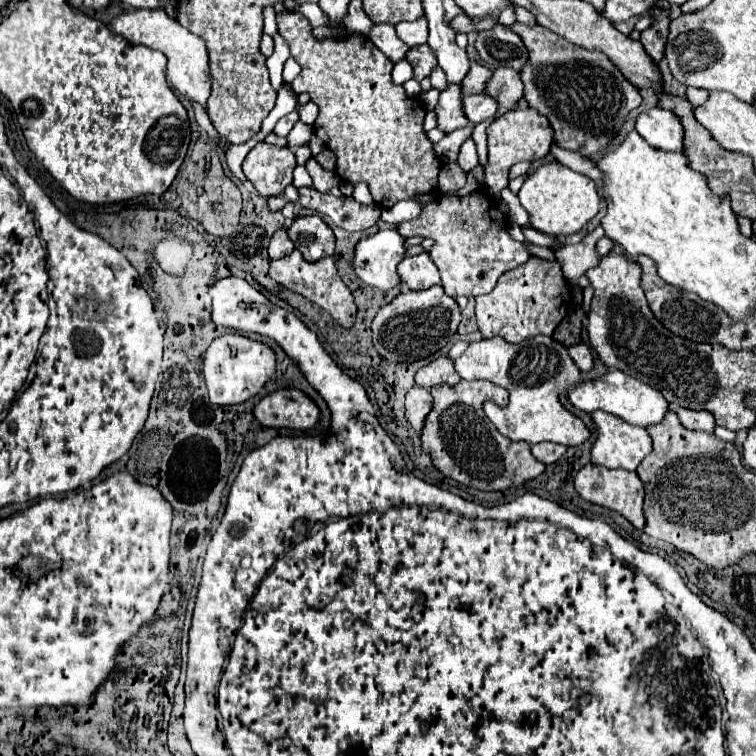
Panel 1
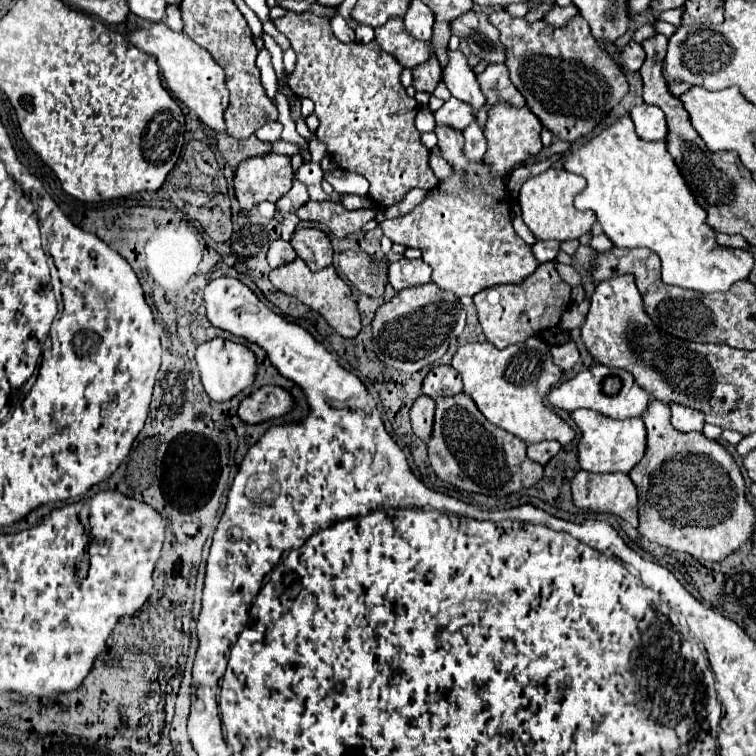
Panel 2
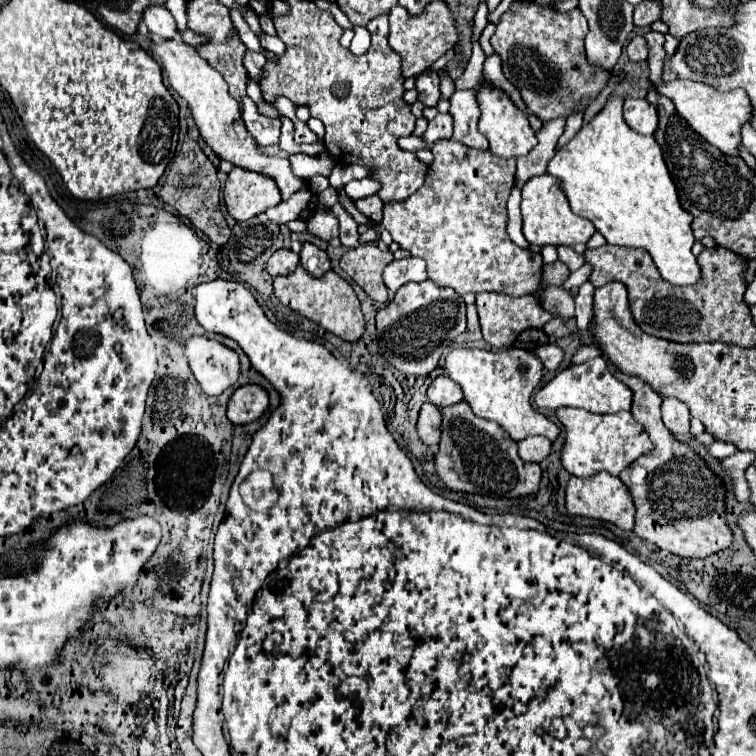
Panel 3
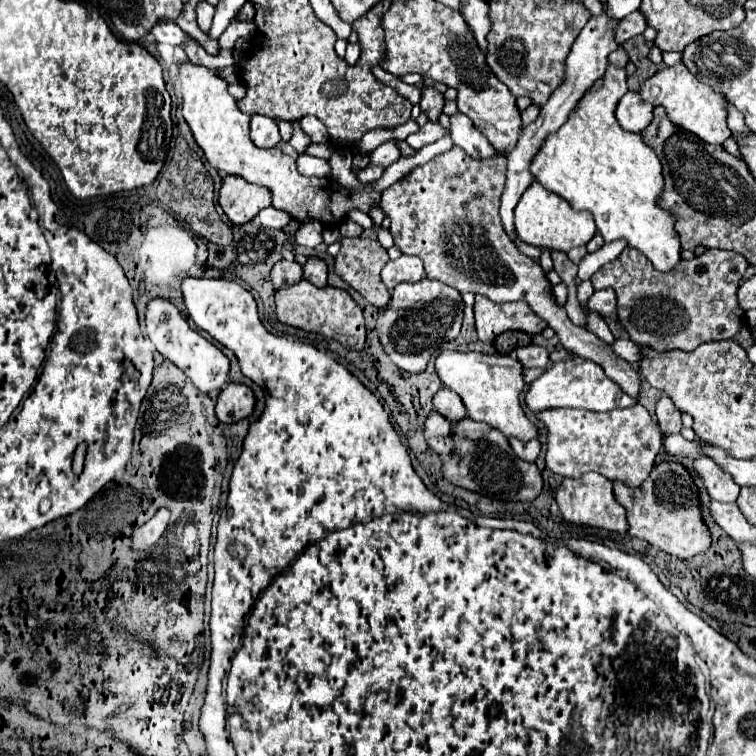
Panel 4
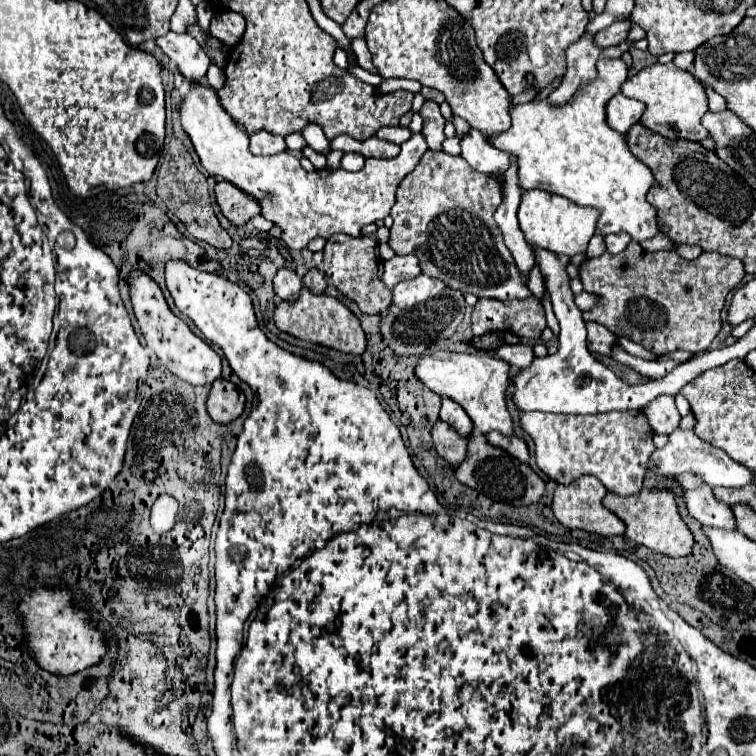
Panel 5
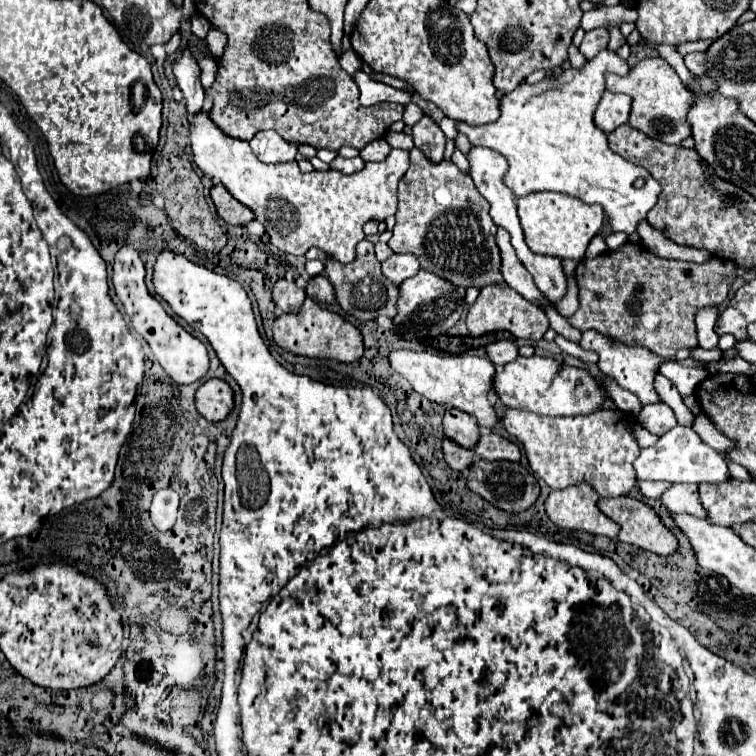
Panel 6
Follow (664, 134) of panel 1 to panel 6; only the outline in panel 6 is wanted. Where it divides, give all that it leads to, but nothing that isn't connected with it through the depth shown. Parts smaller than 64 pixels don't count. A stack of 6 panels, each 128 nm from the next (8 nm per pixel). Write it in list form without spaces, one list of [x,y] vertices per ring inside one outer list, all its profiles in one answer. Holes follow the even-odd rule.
[[[604,92],[602,100],[598,102],[598,108],[594,112],[596,126],[604,134],[610,134],[618,126],[626,124],[628,122],[628,108],[630,108],[630,104],[632,104],[632,100],[628,100],[628,96],[624,96],[624,94]]]

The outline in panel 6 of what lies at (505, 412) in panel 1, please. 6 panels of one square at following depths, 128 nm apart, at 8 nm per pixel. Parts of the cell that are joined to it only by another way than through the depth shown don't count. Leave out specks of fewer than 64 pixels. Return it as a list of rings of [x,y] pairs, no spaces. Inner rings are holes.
[[[392,350],[388,354],[388,360],[390,360],[390,366],[398,374],[402,374],[420,396],[428,398],[434,404],[458,408],[462,412],[474,414],[480,426],[494,428],[496,414],[494,414],[494,408],[490,406],[490,402],[486,400],[486,394],[492,388],[494,366],[487,357],[470,356],[469,354],[439,356],[430,352]]]

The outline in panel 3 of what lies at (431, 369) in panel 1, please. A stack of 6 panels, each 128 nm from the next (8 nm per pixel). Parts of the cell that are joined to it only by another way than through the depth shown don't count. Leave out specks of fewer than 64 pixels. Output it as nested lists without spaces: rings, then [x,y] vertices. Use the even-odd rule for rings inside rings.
[[[438,376],[436,380],[432,380],[430,388],[428,388],[428,400],[438,406],[438,408],[446,408],[446,406],[454,406],[458,402],[464,400],[460,386],[452,384],[452,380],[448,380],[448,376]]]

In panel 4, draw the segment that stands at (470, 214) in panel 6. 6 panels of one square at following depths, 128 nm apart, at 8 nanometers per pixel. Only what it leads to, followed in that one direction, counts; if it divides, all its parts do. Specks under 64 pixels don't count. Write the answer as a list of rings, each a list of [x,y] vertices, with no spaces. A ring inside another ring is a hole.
[[[452,148],[450,152],[434,156],[430,162],[416,166],[412,172],[408,172],[404,178],[394,182],[390,188],[384,190],[382,194],[382,210],[384,214],[392,220],[390,232],[394,236],[394,244],[402,250],[402,254],[416,254],[424,262],[424,270],[428,278],[436,278],[452,288],[456,288],[460,294],[472,292],[472,294],[482,294],[490,298],[492,302],[516,302],[524,300],[528,306],[548,322],[548,326],[556,332],[560,344],[588,360],[594,360],[604,368],[604,372],[618,384],[622,386],[624,392],[630,396],[638,398],[640,390],[640,374],[622,358],[618,358],[606,342],[602,342],[596,334],[590,330],[584,330],[580,326],[574,326],[570,318],[566,316],[566,310],[560,308],[554,300],[554,296],[548,292],[550,282],[542,274],[542,268],[538,262],[530,260],[524,256],[508,238],[500,224],[500,192],[504,188],[504,172],[506,172],[506,156],[498,154],[492,160],[472,160],[470,156],[464,156],[462,148]]]

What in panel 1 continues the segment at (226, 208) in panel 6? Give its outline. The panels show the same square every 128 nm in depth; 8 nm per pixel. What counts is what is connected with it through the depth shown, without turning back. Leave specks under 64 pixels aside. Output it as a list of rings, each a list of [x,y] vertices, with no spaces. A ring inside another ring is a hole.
[[[266,142],[256,144],[242,164],[246,180],[250,180],[258,194],[266,198],[282,194],[282,190],[292,182],[294,168],[296,160],[290,148],[270,146]]]

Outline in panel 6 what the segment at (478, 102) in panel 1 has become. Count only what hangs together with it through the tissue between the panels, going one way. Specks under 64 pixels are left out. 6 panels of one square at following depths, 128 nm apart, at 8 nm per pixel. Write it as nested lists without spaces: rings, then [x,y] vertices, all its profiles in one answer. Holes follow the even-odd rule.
[[[200,112],[196,120],[192,120],[190,126],[190,140],[192,140],[192,154],[196,166],[210,178],[216,178],[240,204],[250,208],[256,216],[256,220],[266,228],[270,236],[270,244],[276,246],[284,254],[304,256],[312,246],[324,250],[334,260],[348,264],[356,258],[356,244],[364,240],[362,226],[368,220],[384,220],[388,214],[396,212],[396,190],[398,180],[408,170],[408,152],[406,150],[392,150],[386,160],[382,162],[366,162],[366,166],[360,172],[354,172],[350,176],[338,172],[338,170],[326,170],[326,172],[310,172],[302,174],[296,162],[288,164],[264,164],[260,162],[252,150],[250,144],[244,140],[236,140],[220,132],[220,128],[212,126],[212,120],[206,112]]]

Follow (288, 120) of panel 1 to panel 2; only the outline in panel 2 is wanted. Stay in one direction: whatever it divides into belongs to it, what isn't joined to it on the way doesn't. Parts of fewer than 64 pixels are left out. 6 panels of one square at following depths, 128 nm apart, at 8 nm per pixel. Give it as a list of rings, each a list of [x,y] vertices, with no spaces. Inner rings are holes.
[[[280,122],[264,124],[264,126],[260,126],[254,134],[256,134],[256,138],[258,138],[258,140],[262,140],[262,142],[276,142],[276,140],[280,140],[282,124],[280,124]]]

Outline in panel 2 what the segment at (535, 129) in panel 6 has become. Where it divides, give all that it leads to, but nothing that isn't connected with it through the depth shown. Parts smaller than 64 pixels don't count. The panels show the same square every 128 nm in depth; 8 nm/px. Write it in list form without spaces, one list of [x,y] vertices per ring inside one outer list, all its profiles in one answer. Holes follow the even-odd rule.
[[[630,116],[618,118],[606,126],[600,134],[590,138],[578,150],[572,150],[562,168],[566,172],[586,178],[586,188],[574,198],[578,210],[594,210],[604,234],[618,248],[650,248],[660,256],[662,282],[698,292],[726,292],[734,282],[746,278],[754,266],[754,258],[748,250],[724,248],[714,240],[714,230],[704,224],[706,212],[692,200],[692,192],[684,184],[672,156],[668,156],[664,142],[648,142],[636,136]]]

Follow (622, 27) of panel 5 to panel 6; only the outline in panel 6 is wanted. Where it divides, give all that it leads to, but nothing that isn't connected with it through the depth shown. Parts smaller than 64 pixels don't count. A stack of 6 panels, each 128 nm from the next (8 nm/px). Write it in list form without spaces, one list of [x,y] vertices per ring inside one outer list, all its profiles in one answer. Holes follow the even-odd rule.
[[[594,28],[594,30],[590,30],[590,32],[584,34],[584,40],[578,46],[578,50],[582,52],[582,56],[586,56],[590,60],[600,50],[604,50],[606,44],[608,44],[608,32],[604,32],[604,28]]]

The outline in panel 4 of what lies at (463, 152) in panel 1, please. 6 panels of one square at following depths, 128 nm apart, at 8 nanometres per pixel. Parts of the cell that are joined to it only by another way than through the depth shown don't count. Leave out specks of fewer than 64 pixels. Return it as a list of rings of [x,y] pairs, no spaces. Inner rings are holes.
[[[456,114],[450,118],[450,136],[456,146],[460,146],[468,156],[472,158],[492,158],[498,154],[498,150],[474,128],[474,124],[464,114]]]

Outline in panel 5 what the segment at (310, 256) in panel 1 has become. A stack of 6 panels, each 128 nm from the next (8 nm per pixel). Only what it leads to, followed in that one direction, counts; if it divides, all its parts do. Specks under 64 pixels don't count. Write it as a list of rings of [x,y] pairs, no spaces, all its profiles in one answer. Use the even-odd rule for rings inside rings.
[[[310,268],[308,272],[306,272],[306,276],[302,278],[302,282],[304,282],[304,288],[308,288],[310,292],[314,292],[314,294],[324,294],[324,290],[326,290],[326,276],[322,274],[322,272],[318,272],[316,268]]]

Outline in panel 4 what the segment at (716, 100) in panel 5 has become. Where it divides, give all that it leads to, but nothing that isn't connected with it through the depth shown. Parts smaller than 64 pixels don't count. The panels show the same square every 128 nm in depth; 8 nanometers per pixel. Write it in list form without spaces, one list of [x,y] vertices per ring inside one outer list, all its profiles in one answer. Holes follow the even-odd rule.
[[[728,102],[726,104],[726,124],[728,124],[728,128],[732,130],[732,134],[742,134],[742,132],[748,132],[748,128],[744,128],[744,116]]]

